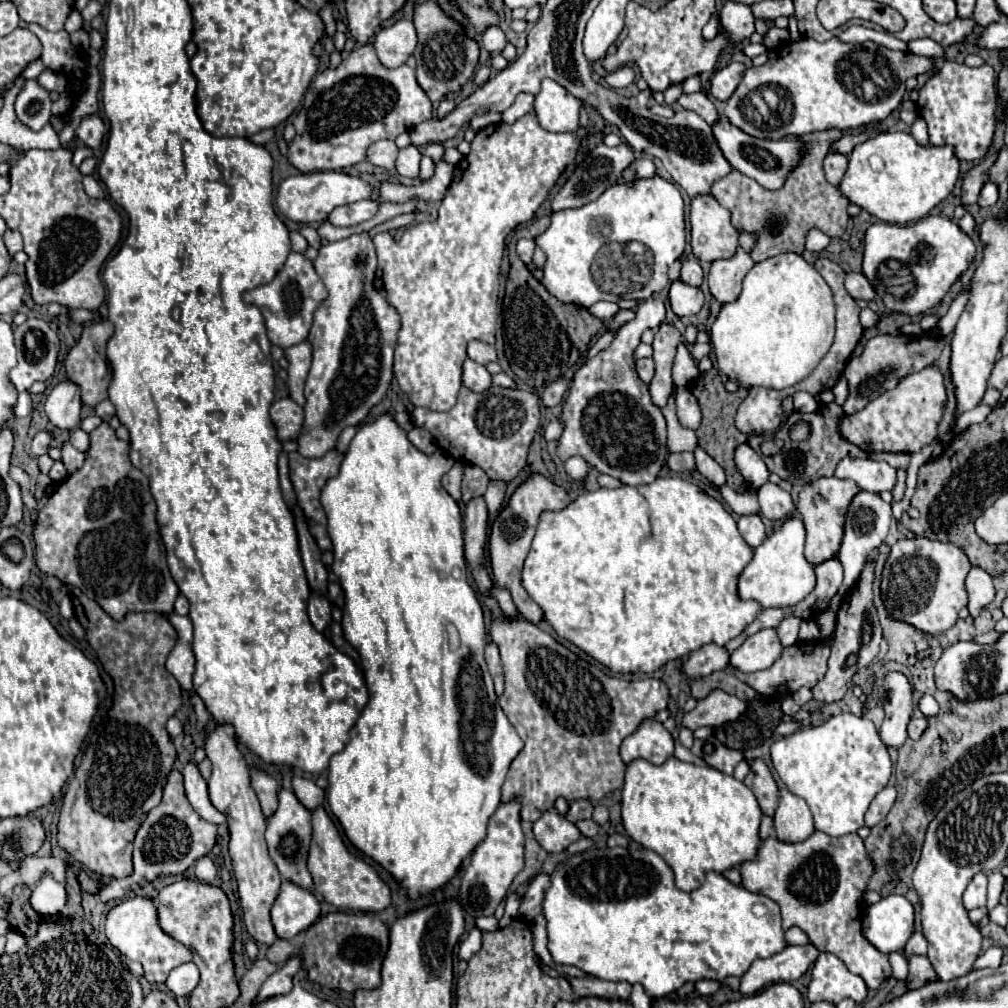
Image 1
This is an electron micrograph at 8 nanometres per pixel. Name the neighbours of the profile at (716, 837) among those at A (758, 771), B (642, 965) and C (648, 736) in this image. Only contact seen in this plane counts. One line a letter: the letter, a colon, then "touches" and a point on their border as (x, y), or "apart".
A: touches (754, 797)
B: touches (674, 872)
C: touches (649, 761)

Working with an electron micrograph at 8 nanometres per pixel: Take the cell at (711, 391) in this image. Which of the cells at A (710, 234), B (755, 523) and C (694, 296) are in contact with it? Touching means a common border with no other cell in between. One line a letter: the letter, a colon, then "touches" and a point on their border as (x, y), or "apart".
A: apart
B: apart
C: apart

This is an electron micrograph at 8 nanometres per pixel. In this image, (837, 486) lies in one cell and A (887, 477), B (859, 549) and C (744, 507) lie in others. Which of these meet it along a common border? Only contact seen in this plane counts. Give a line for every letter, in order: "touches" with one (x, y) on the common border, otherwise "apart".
A: touches (848, 479)
B: touches (844, 520)
C: apart

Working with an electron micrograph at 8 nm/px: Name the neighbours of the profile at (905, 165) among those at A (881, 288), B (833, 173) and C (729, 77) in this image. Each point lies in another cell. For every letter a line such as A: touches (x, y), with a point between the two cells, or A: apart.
A: touches (902, 224)
B: touches (845, 173)
C: apart

